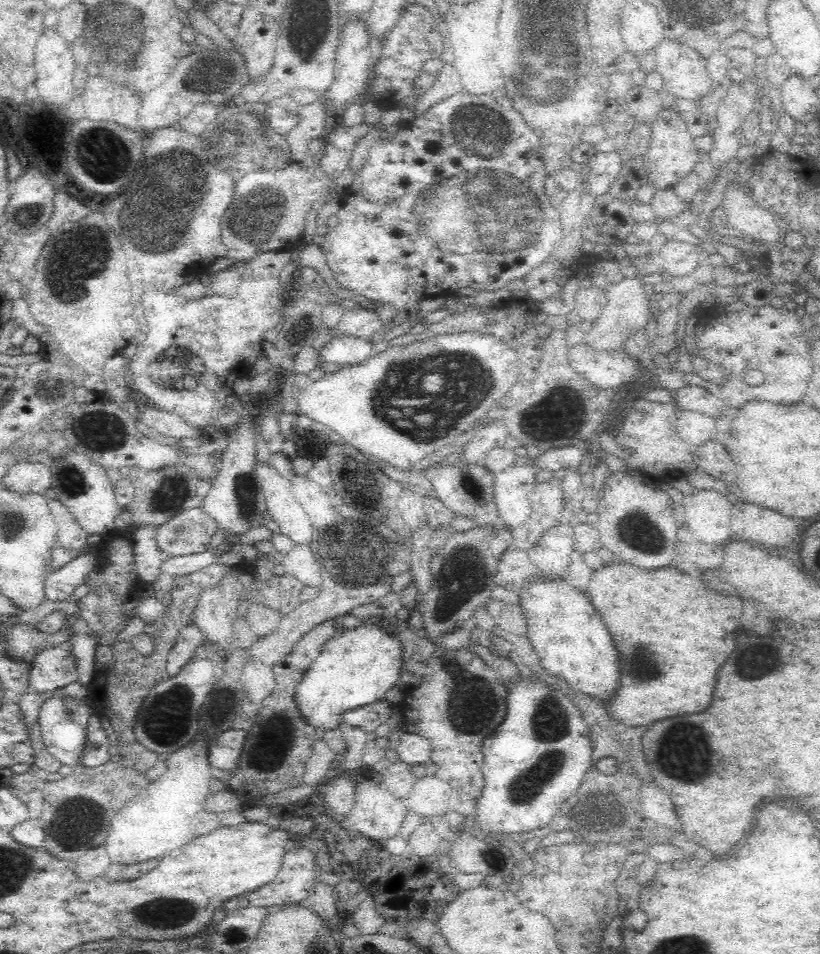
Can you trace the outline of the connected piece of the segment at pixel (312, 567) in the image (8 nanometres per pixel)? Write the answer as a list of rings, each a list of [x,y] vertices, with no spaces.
[[[284,546],[277,557],[288,575],[297,578],[303,586],[317,587],[321,582],[322,570],[308,546]]]

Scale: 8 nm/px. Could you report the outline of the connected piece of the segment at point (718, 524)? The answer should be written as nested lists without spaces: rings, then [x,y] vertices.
[[[708,490],[686,498],[682,504],[684,508],[678,508],[678,514],[682,512],[680,528],[686,528],[688,524],[696,540],[702,544],[720,546],[728,542],[728,538],[732,536],[730,532],[732,504],[724,500],[724,496]]]

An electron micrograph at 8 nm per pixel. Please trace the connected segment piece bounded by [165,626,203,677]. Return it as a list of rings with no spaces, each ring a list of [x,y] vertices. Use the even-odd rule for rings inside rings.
[[[186,626],[179,630],[176,642],[168,653],[165,664],[170,677],[176,676],[196,654],[196,650],[203,645],[203,638],[197,628]]]

